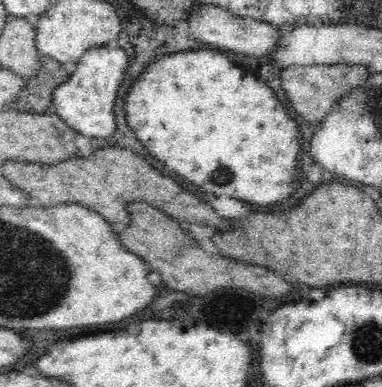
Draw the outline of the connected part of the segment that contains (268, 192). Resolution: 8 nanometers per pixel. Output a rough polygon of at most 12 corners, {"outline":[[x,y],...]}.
{"outline":[[226,54],[158,55],[124,99],[206,193],[292,193],[298,127]]}

